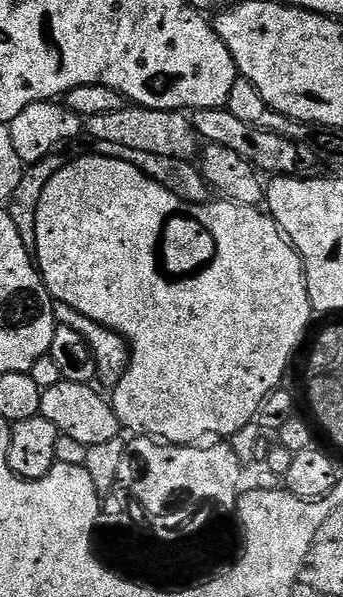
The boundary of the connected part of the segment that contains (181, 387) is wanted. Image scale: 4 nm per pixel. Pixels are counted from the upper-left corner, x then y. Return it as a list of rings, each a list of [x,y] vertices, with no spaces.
[[[100,154],[71,160],[64,168],[63,165],[56,167],[53,175],[47,179],[46,186],[41,190],[41,202],[37,206],[33,259],[52,301],[73,306],[77,314],[85,314],[85,318],[111,328],[127,339],[131,345],[131,364],[121,382],[110,393],[111,409],[126,431],[128,428],[136,437],[150,436],[168,444],[195,446],[208,438],[230,438],[237,430],[252,423],[258,417],[263,399],[284,383],[283,375],[311,324],[311,316],[313,317],[307,279],[303,273],[303,260],[270,214],[258,207],[234,204],[232,200],[222,198],[203,204],[191,204],[165,186],[159,185],[155,179],[146,176],[137,166]]]

